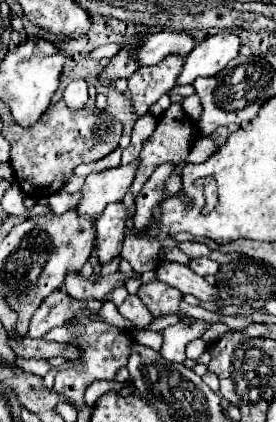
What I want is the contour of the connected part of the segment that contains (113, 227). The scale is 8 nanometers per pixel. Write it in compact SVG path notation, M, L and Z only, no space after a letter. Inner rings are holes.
M114 202L104 208L96 220L96 236L96 252L102 264L120 254L126 236L126 206L122 202Z

